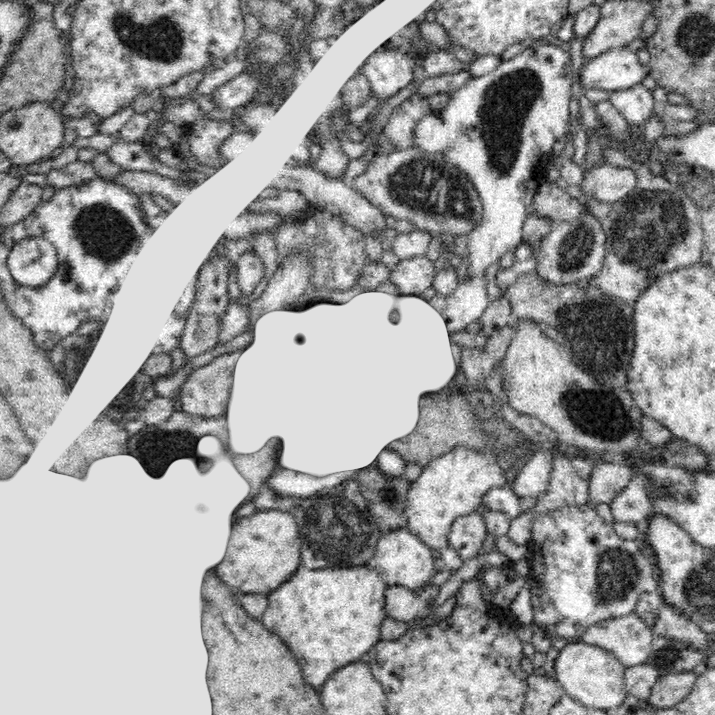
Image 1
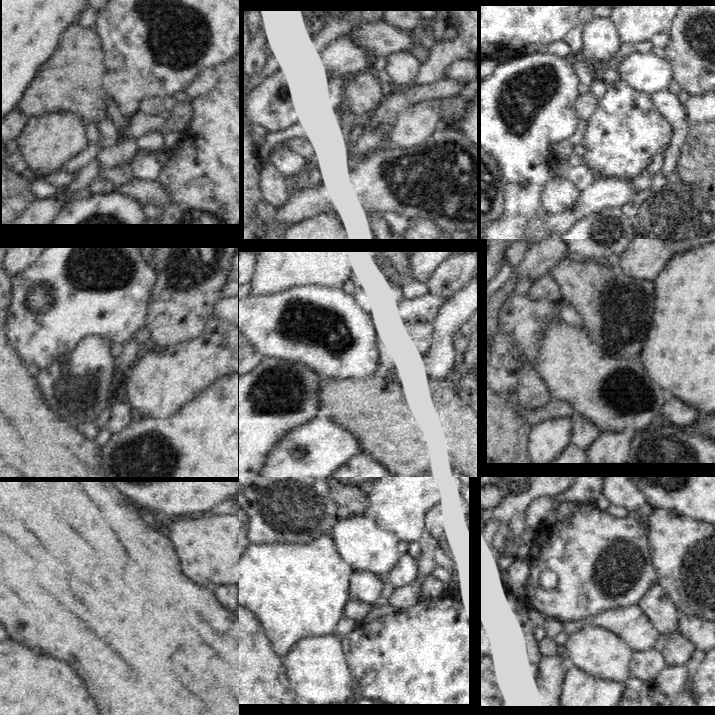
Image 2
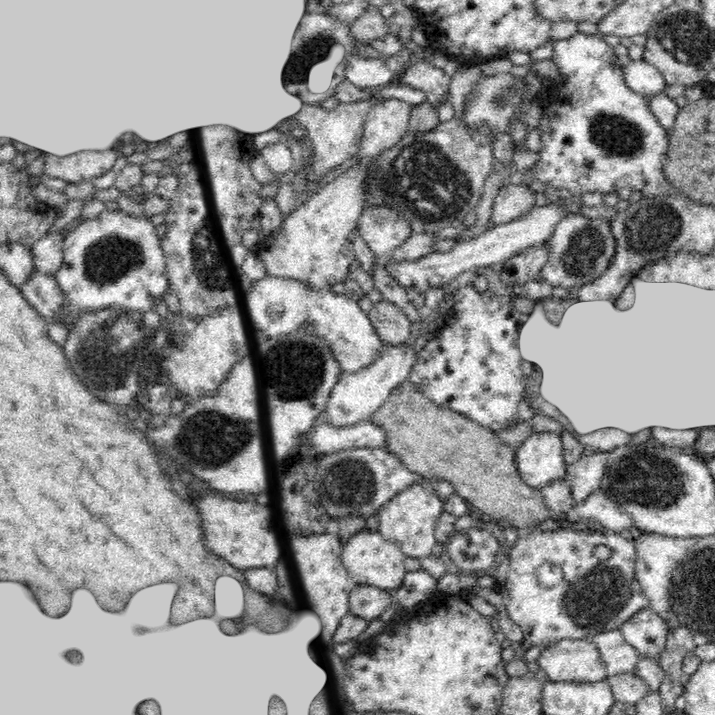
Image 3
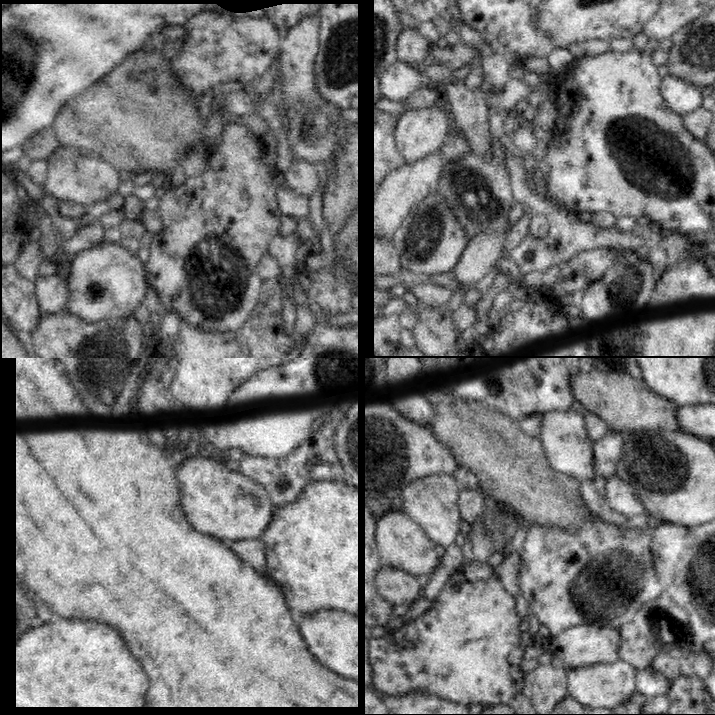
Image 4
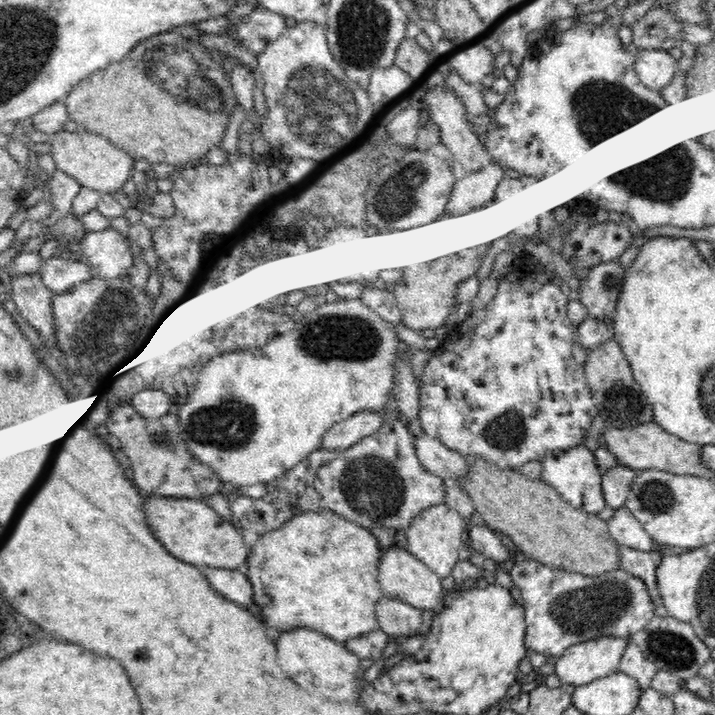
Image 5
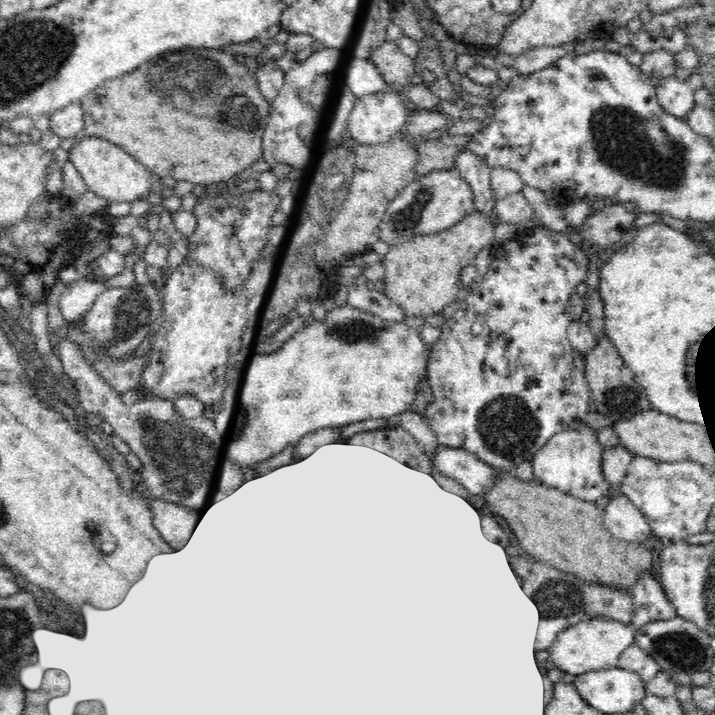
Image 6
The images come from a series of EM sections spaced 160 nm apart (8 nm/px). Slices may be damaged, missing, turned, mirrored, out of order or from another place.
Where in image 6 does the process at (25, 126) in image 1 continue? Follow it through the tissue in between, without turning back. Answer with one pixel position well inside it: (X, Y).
(109, 171)

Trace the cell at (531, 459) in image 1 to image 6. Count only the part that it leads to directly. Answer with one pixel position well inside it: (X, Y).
(573, 462)

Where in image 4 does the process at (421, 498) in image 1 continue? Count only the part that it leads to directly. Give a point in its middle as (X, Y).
(435, 504)

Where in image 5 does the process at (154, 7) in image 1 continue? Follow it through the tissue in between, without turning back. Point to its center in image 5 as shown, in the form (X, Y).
(257, 32)

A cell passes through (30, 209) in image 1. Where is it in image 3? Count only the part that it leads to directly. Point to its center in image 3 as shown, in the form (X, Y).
(49, 256)

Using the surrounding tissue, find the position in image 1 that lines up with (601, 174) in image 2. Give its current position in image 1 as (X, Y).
(585, 178)

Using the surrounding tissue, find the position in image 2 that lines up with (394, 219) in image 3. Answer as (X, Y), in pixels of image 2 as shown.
(435, 219)

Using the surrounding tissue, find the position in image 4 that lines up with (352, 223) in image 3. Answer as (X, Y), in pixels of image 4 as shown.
(389, 238)

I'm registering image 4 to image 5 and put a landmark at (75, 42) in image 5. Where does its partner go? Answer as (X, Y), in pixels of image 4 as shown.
(77, 59)

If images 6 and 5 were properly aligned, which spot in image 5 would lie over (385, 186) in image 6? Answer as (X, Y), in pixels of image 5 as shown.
(383, 169)

